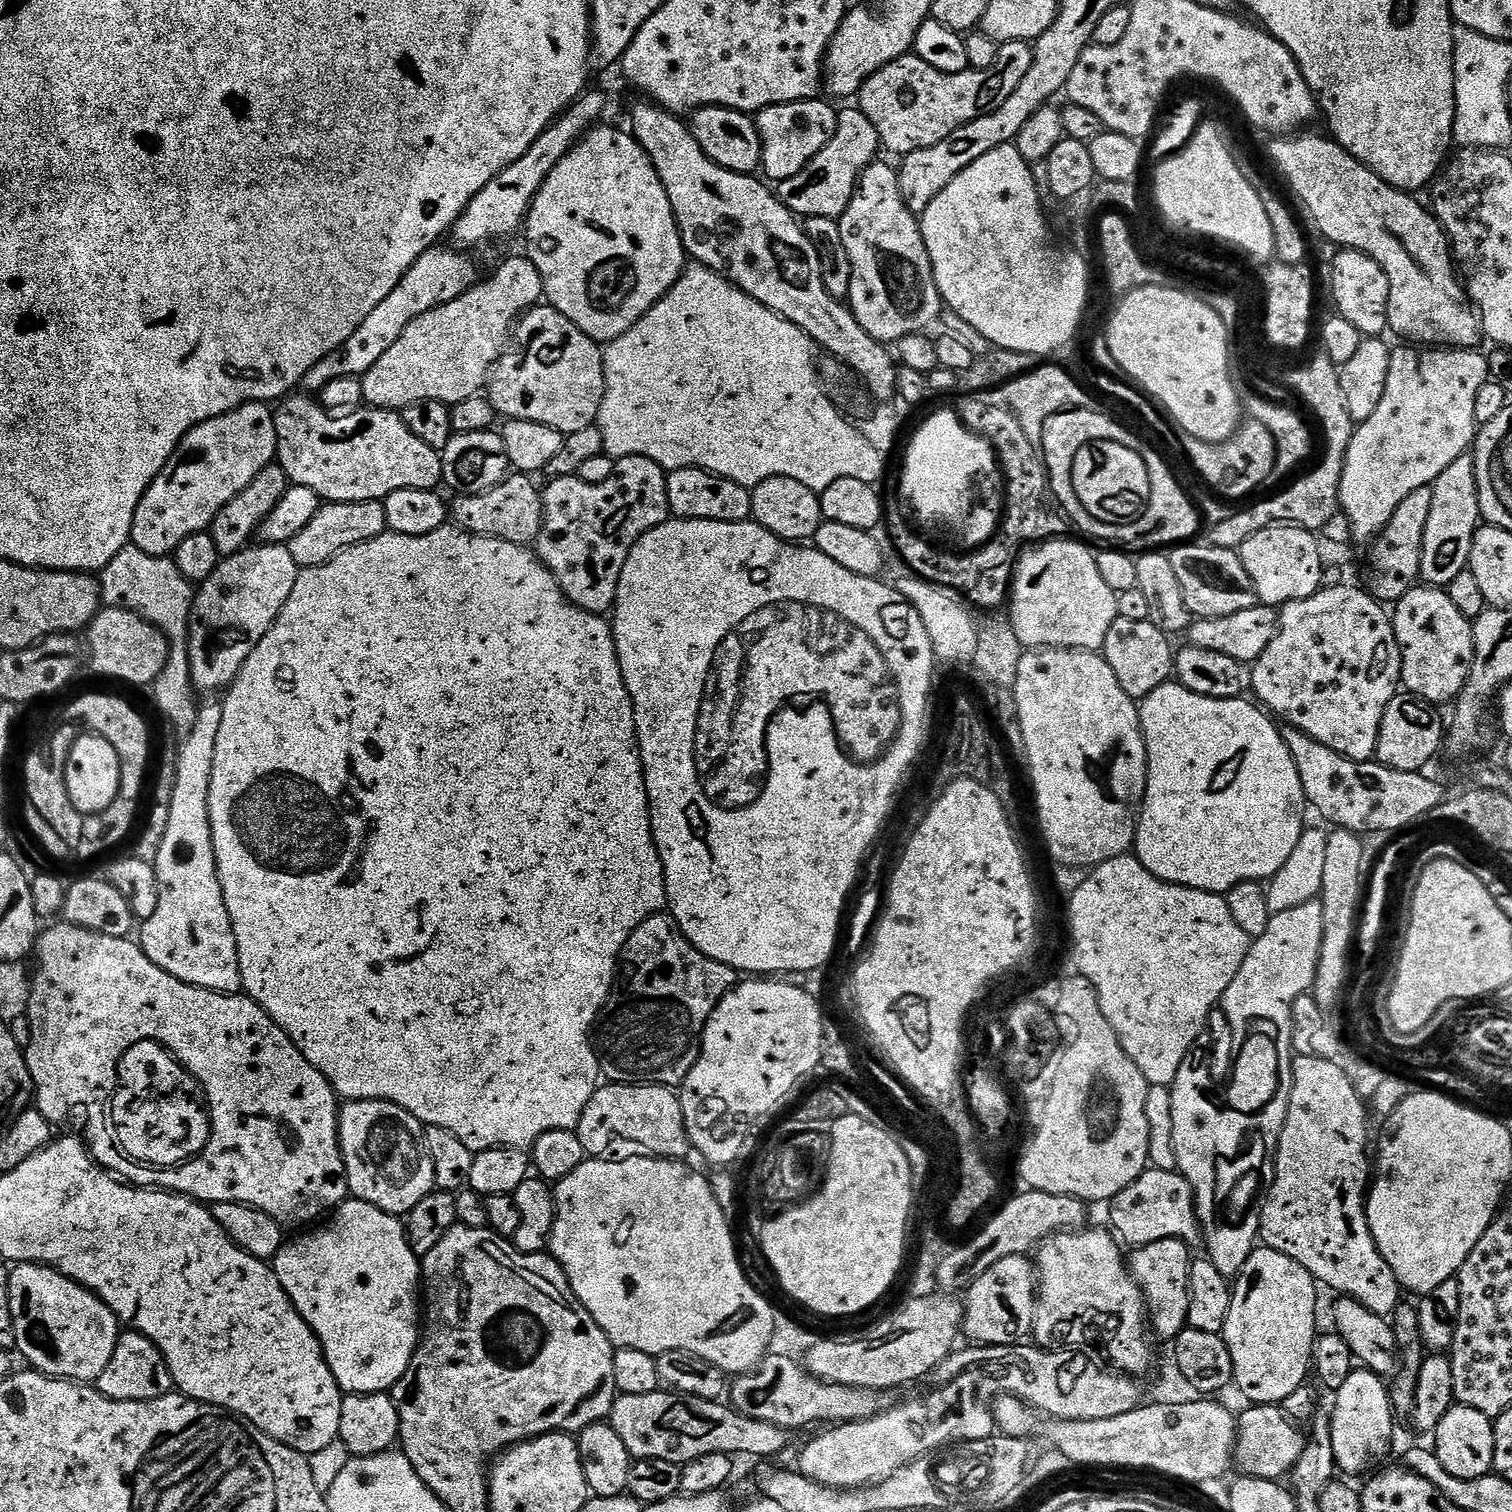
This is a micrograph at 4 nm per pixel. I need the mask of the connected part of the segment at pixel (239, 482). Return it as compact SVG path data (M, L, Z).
M253 402L235 408L233 412L222 414L213 420L207 420L192 428L180 440L176 453L166 462L166 466L152 479L152 485L146 490L138 510L134 514L131 543L138 550L154 556L171 557L176 547L190 534L209 531L222 506L230 502L268 464L276 460L276 431L274 430L274 412L267 403Z

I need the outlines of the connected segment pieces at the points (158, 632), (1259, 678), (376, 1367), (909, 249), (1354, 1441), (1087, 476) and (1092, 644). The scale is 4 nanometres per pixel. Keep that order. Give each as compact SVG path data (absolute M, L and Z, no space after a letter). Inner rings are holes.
M101 607L86 629L86 660L100 676L121 680L124 684L152 686L167 666L169 642L162 630L138 613L120 608Z
M1341 582L1336 587L1321 587L1320 591L1310 598L1283 605L1278 612L1278 627L1270 646L1266 646L1266 650L1262 650L1262 654L1250 668L1250 688L1251 691L1252 688L1256 691L1257 698L1255 697L1255 699L1273 717L1281 716L1285 720L1283 722L1285 725L1297 728L1299 732L1305 732L1310 738L1322 742L1322 746L1330 746L1330 750L1351 760L1372 760L1376 754L1376 743L1382 726L1382 718L1386 714L1386 706L1390 706L1390 702L1396 697L1398 689L1401 687L1400 647L1392 629L1389 613L1387 611L1384 613L1384 608L1385 605L1377 600L1371 591L1364 589L1363 592L1360 588L1351 588L1348 582Z
M348 1198L348 1201L321 1228L316 1228L305 1236L296 1236L293 1240L292 1237L285 1239L284 1245L271 1260L270 1267L276 1273L278 1282L282 1282L282 1290L286 1290L290 1302L296 1307L300 1317L308 1323L310 1330L318 1338L341 1393L362 1396L371 1392L391 1393L392 1387L402 1378L402 1374L406 1374L422 1335L422 1260L410 1246L405 1221L399 1216L391 1216L378 1206L368 1204L365 1200Z
M877 162L860 175L860 183L852 195L850 206L846 206L844 213L838 217L838 223L842 246L846 246L846 254L850 254L852 271L847 303L870 338L879 340L885 346L892 346L910 334L928 330L935 320L937 323L941 319L942 301L934 282L930 254L924 245L917 213L910 211L902 198L900 174L893 165L891 168L888 164Z
M1353 1370L1350 1378L1346 1378L1345 1384L1335 1392L1334 1400L1336 1405L1330 1408L1330 1419L1337 1469L1348 1476L1363 1477L1377 1466L1383 1465L1385 1463L1383 1460L1387 1458L1388 1451L1392 1448L1392 1435L1396 1432L1394 1418L1396 1416L1389 1394L1389 1385L1371 1370Z
M1096 440L1078 450L1078 458L1074 458L1070 487L1076 491L1081 506L1093 516L1093 521L1101 524L1130 524L1143 514L1150 502L1152 475L1146 470L1144 457L1138 455L1131 446L1109 440Z
M1052 538L1037 543L1028 548L1029 552L1021 551L1015 561L1010 576L1010 623L1025 649L1081 648L1084 652L1100 652L1106 642L1106 634L1117 618L1118 593L1110 590L1102 574L1098 574L1093 549L1068 539Z

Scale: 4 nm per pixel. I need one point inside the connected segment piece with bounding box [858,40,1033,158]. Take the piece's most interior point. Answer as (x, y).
(913, 106)

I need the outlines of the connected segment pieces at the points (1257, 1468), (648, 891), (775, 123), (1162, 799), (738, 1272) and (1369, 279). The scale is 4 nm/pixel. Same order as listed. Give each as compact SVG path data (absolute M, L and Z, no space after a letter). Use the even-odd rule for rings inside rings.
M1275 1404L1248 1406L1248 1409L1242 1414L1239 1413L1238 1416L1234 1453L1235 1467L1240 1467L1239 1471L1246 1476L1257 1476L1260 1480L1283 1481L1291 1473L1292 1467L1298 1462L1298 1458L1302 1458L1302 1450L1304 1449L1305 1433L1303 1431L1300 1433L1295 1427L1299 1428L1292 1417L1284 1413L1283 1407Z
M445 526L445 527L442 527L442 528L439 528L439 529L438 529L438 530L434 530L434 531L433 531L433 532L431 532L431 533L430 533L430 534L422 534L422 535L421 535L421 536L407 536L407 535L406 535L406 534L398 534L398 533L397 533L397 532L390 532L390 531L386 531L386 532L383 532L383 533L382 533L382 534L381 534L381 536L379 536L379 537L378 537L378 538L370 538L370 542L362 542L362 543L361 543L361 544L359 544L359 545L358 545L358 546L350 546L350 547L349 547L349 548L347 548L347 550L346 550L346 551L345 551L345 552L339 552L339 553L338 553L338 555L336 555L336 559L334 559L334 560L329 560L329 561L328 561L328 563L327 563L327 565L326 565L326 566L325 566L325 567L322 567L322 568L305 568L305 569L303 569L303 572L302 572L302 574L301 574L301 575L300 575L300 577L299 577L299 578L298 578L298 579L296 579L296 591L294 591L294 592L292 592L292 593L291 593L291 594L290 594L290 598L289 598L289 599L288 599L288 606L287 606L287 607L286 607L286 608L283 608L283 610L282 610L282 611L281 611L281 612L280 612L280 613L279 613L279 614L278 614L278 618L277 618L277 619L276 619L276 621L275 621L275 622L274 622L274 626L270 626L270 630L269 630L269 631L268 631L268 633L267 633L267 634L266 634L266 638L262 638L262 642L258 642L258 646L254 646L254 654L250 654L250 658L246 658L246 662L245 662L245 663L244 663L244 665L243 665L243 666L242 666L242 670L241 670L241 671L240 671L240 672L239 672L239 674L238 674L238 675L236 675L236 677L235 677L235 678L234 678L234 682L233 682L233 683L232 683L232 684L229 684L229 685L228 685L228 687L227 687L227 689L226 689L226 691L225 691L225 692L224 692L224 693L223 693L223 696L222 696L222 699L223 699L223 701L224 701L224 709L223 709L223 710L222 710L222 726L221 726L221 728L220 728L220 729L218 729L218 747L217 747L217 748L215 748L215 749L214 749L214 762L213 762L213 763L212 763L212 773L211 773L211 774L210 774L210 790L209 790L209 791L208 791L208 810L209 810L209 812L210 812L210 830L211 830L211 831L212 831L212 841L213 841L213 842L214 842L214 854L215 854L215 855L216 855L216 869L217 869L217 870L218 870L218 878L219 878L219 879L220 879L220 885L221 885L221 886L222 886L222 890L223 890L223 891L224 891L224 897L225 897L225 898L226 898L226 910L227 910L227 911L228 911L228 913L229 913L229 914L230 914L230 922L231 922L231 923L232 923L232 925L233 925L233 926L234 926L234 938L235 938L235 939L236 939L236 945L237 945L237 946L238 946L238 962L239 962L239 963L240 963L240 982L241 982L241 985L242 985L242 988L243 988L243 991L244 991L244 992L245 992L245 993L247 993L247 995L248 995L248 996L249 996L249 997L250 997L250 999L252 999L252 1001L253 1001L253 1002L254 1002L254 1003L256 1003L256 1004L257 1004L257 1006L259 1006L259 1008L261 1008L261 1009L262 1009L262 1010L263 1010L263 1011L264 1011L264 1013L265 1013L265 1014L266 1014L266 1015L268 1015L268 1016L269 1016L269 1017L270 1017L270 1018L271 1018L271 1019L272 1019L272 1021L274 1021L274 1023L275 1023L275 1024L276 1024L276 1025L277 1025L277 1026L279 1026L279 1027L280 1027L280 1028L281 1028L281 1029L282 1029L282 1031L284 1031L284 1032L285 1032L285 1033L286 1033L286 1035L288 1035L288 1036L289 1036L289 1038L290 1038L290 1039L291 1039L291 1040L292 1040L292 1041L293 1041L293 1042L294 1042L294 1046L298 1046L298 1050L299 1050L299 1051L300 1051L300 1053L302 1053L302 1054L303 1054L303 1056L304 1056L304 1057L305 1057L305 1058L306 1058L306 1062L310 1062L310 1066L314 1066L314 1067L315 1067L315 1068L316 1068L316 1069L318 1069L318 1071L320 1071L320 1072L321 1072L321 1074L323 1074L323 1075L324 1075L324 1077L325 1077L325 1078L327 1078L327 1080L328 1080L328 1081L330 1081L330 1082L331 1082L331 1084L332 1084L332 1089L334 1089L334 1091L336 1091L336 1094L337 1094L337 1097L340 1097L340 1098L343 1098L343 1099L344 1099L344 1100L345 1100L345 1101L350 1101L350 1100L385 1100L385 1101L386 1101L386 1102L390 1102L390 1103L391 1103L391 1104L397 1104L397 1105L398 1105L398 1106L402 1106L402 1107L403 1107L403 1108L404 1108L404 1109L405 1109L405 1110L407 1110L407 1111L408 1111L408 1112L409 1112L409 1113L410 1113L410 1114L414 1114L414 1118L418 1118L418 1119L419 1119L419 1120L420 1120L420 1122L421 1122L421 1124L423 1124L423 1125L425 1125L425 1126L438 1126L438 1127L439 1127L439 1128L441 1128L441 1129L442 1129L442 1130L450 1130L450 1134L454 1134L454 1138L458 1138L458 1142L462 1142L462 1146L466 1146L466 1147L467 1147L467 1148L469 1148L469 1150L470 1150L470 1151L472 1151L472 1153L473 1153L473 1154L475 1154L475 1153L478 1153L478 1152L481 1152L481 1151L482 1151L482 1150L490 1150L490 1149L491 1149L491 1148L523 1148L523 1149L525 1149L525 1150L528 1150L528 1149L531 1149L531 1147L532 1147L532 1144L533 1144L533 1143L534 1143L534 1142L538 1142L538 1138L542 1138L542 1134L546 1134L546 1130L566 1130L566 1129L567 1129L567 1128L571 1128L571 1129L575 1129L575 1128L576 1128L576 1127L577 1127L577 1125L579 1125L579 1123L580 1123L580 1119L581 1119L581 1118L582 1118L582 1114L583 1114L583 1113L584 1113L584 1111L585 1111L585 1110L586 1110L586 1106L587 1106L587 1105L588 1105L588 1103L589 1103L589 1102L590 1102L590 1098L591 1098L591 1097L592 1097L592 1095L593 1095L593 1094L594 1094L594 1093L596 1093L596 1089L597 1089L597 1087L598 1087L598 1085L599 1085L599 1084L600 1084L600 1083L601 1083L601 1080L602 1080L602 1077L601 1077L601 1074L600 1074L600 1063L599 1063L599 1062L598 1062L598 1058L597 1058L597 1057L596 1057L596 1052L595 1052L595 1051L594 1051L594 1050L593 1050L593 1048L592 1048L592 1046L591 1046L591 1043L590 1043L590 1029L591 1029L591 1027L592 1027L592 1025L593 1025L593 1024L595 1024L595 1023L596 1023L596 1018L597 1018L597 1016L599 1016L599 1015L600 1015L600 1010L601 1010L601 1008L603 1008L603 1007L604 1007L604 1004L605 1004L605 1002L607 1002L607 1000L608 1000L608 995L610 995L610 994L611 994L611 992L612 992L612 989L613 989L613 987L614 987L614 981L615 981L615 979L616 979L616 977L617 977L617 975L618 975L618 961L619 961L619 958L620 958L620 953L621 953L621 952L623 952L623 950L624 950L624 947L625 947L625 946L626 946L626 942L627 942L627 941L628 941L628 939L629 939L629 938L630 938L630 934L634 934L634 930L638 930L638 926L642 926L642 922L646 922L646 918L650 918L650 917L651 917L651 916L653 916L653 915L654 915L654 914L658 914L658 913L659 913L659 912L662 912L662 911L665 911L665 909L667 909L667 906L668 906L668 895L667 895L667 894L666 894L666 882L665 882L665 881L664 881L664 867L663 867L663 866L662 866L662 858L661 858L661 857L660 857L660 851L659 851L659 850L658 850L658 849L657 849L657 848L656 848L656 843L655 843L655 842L654 842L654 838L653 838L653 837L652 837L652 823L651 823L651 822L650 822L650 810L649 810L649 809L648 809L648 795L647 795L647 794L646 794L646 782L645 782L645 781L644 781L644 767L643 767L643 766L642 766L642 762L641 762L641 761L640 761L640 745L639 745L639 744L637 744L637 742L636 742L636 723L635 723L635 722L634 722L634 706L633 706L633 705L632 705L632 699L631 699L631 698L630 698L630 694L629 694L629 693L628 693L628 691L627 691L627 690L626 690L626 686L625 686L625 685L624 685L624 679L623 679L623 678L622 678L622 666L618 666L618 654L617 654L617 653L616 653L616 647L615 647L615 646L614 646L614 638L613 638L613 637L612 637L612 626L611 626L611 623L609 623L609 621L608 621L608 620L607 620L607 619L605 619L605 617L604 617L604 616L603 616L603 615L600 615L600 614L597 614L597 613L594 613L594 612L587 612L587 611L586 611L586 610L582 610L582 609L581 609L581 608L579 608L579 607L578 607L578 606L574 606L574 605L573 605L573 604L571 604L571 602L570 602L570 601L568 601L568 600L567 600L567 599L566 599L566 598L565 598L565 596L564 596L564 592L563 592L563 590L562 590L562 589L560 589L560 587L559 587L559 586L558 586L558 582L557 582L557 581L556 581L556 579L554 579L554 577L553 577L553 576L552 576L552 575L551 575L551 574L550 574L550 570L549 570L549 569L548 569L548 567L546 567L546 566L545 566L545 565L544 565L544 564L543 564L543 563L542 563L542 561L540 561L540 559L539 559L539 558L538 558L538 557L537 557L537 556L536 556L536 554L535 554L535 551L533 551L533 549L532 549L532 548L531 548L531 547L528 547L528 546L525 546L525 545L522 545L522 544L515 544L515 543L514 543L514 542L502 542L502 541L501 541L501 540L499 540L499 539L498 539L498 538L486 538L486 537L485 537L485 536L475 536L475 535L474 535L474 534L470 534L470 533L469 533L469 532L464 532L464 531L463 531L463 530L461 530L461 528L458 528L458 527L455 527L455 526Z
M824 98L779 104L755 113L756 129L762 142L760 162L762 172L765 172L763 175L772 182L794 178L794 174L802 171L810 158L814 158L814 154L818 154L818 150L830 142L836 129L837 115L837 109L832 109Z
M1179 682L1158 686L1158 690L1154 690L1139 701L1140 728L1144 732L1144 745L1148 755L1148 781L1144 791L1144 802L1140 805L1140 815L1136 821L1134 854L1142 862L1142 866L1150 870L1150 874L1154 874L1168 884L1181 884L1187 888L1226 894L1242 882L1251 880L1267 882L1274 874L1278 874L1278 870L1282 870L1286 858L1290 858L1294 846L1298 846L1298 838L1302 838L1306 827L1304 821L1306 801L1302 790L1302 778L1298 778L1298 766L1294 766L1294 758L1290 758L1290 750L1286 750L1283 731L1272 725L1273 717L1255 703L1247 704L1246 701L1247 699L1244 698L1234 700L1206 698L1202 694L1194 694L1186 690Z
M636 1154L640 1156L628 1156L625 1160L608 1160L609 1158L588 1158L582 1166L578 1166L578 1170L574 1170L574 1174L566 1174L566 1178L558 1181L554 1188L554 1195L556 1197L556 1217L554 1218L554 1230L552 1231L552 1238L550 1241L551 1255L555 1256L556 1260L562 1266L562 1270L566 1274L566 1278L572 1287L572 1293L580 1299L580 1305L587 1310L594 1322L598 1322L598 1326L608 1335L609 1340L612 1341L616 1348L633 1348L634 1350L642 1350L648 1352L652 1356L661 1356L664 1352L689 1352L698 1358L702 1358L706 1362L710 1362L714 1366L718 1366L725 1374L743 1374L751 1372L752 1369L759 1366L761 1360L770 1352L770 1338L774 1334L774 1318L778 1314L777 1309L772 1309L772 1304L755 1288L754 1285L748 1281L748 1276L744 1273L744 1268L740 1265L740 1256L736 1253L736 1240L732 1237L732 1228L730 1225L730 1218L723 1213L723 1210L718 1206L718 1201L714 1198L714 1191L711 1190L711 1182L707 1175L700 1172L695 1172L694 1169L688 1165L688 1162L681 1162L678 1160L665 1160L647 1154Z
M1346 248L1337 253L1332 260L1332 300L1336 303L1335 311L1342 318L1346 318L1350 326L1354 326L1354 330L1360 332L1361 337L1383 337L1389 331L1390 278L1386 278L1386 270L1382 270L1382 266L1374 262L1374 258L1370 258L1365 252L1360 252L1356 248Z

